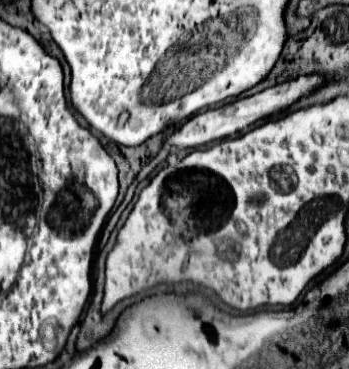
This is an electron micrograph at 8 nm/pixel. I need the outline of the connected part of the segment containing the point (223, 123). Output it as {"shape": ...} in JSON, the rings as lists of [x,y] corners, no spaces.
{"shape":[[[301,76],[297,80],[289,80],[285,84],[279,84],[279,86],[273,86],[273,88],[267,88],[259,94],[253,94],[253,96],[247,96],[247,98],[239,98],[235,102],[229,102],[221,108],[215,108],[215,110],[207,110],[207,112],[201,112],[201,114],[195,114],[191,116],[183,126],[175,128],[165,140],[163,140],[163,146],[177,146],[177,148],[199,148],[199,146],[205,146],[209,142],[215,142],[215,140],[221,140],[221,138],[227,138],[227,136],[233,136],[241,130],[245,130],[247,126],[255,124],[257,120],[269,116],[269,114],[275,114],[275,112],[281,112],[285,110],[287,106],[291,106],[293,102],[297,102],[301,96],[307,96],[311,94],[313,90],[317,90],[319,86],[323,86],[327,80],[323,76]]]}

